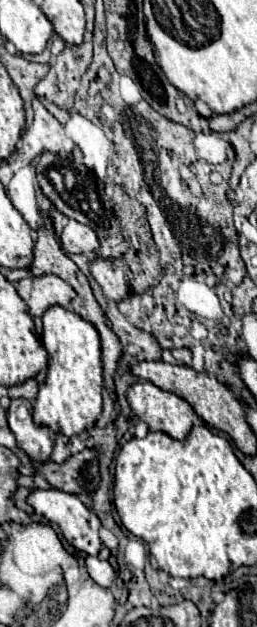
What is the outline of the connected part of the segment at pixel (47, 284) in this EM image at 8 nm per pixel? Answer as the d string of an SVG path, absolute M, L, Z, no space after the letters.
M59 276L25 278L17 282L17 292L25 300L33 316L43 316L43 312L55 304L71 308L71 300L75 298L75 290Z

